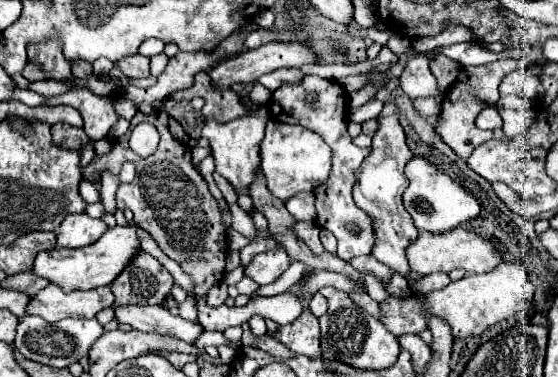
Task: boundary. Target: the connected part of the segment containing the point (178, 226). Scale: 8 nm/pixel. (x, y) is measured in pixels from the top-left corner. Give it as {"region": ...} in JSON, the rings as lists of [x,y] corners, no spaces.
{"region":[[[156,111],[152,115],[136,113],[130,125],[138,125],[142,121],[148,121],[156,125],[160,131],[160,145],[158,151],[146,159],[138,159],[138,155],[132,153],[128,147],[130,129],[126,135],[118,137],[110,149],[108,155],[94,159],[94,163],[84,171],[84,179],[92,181],[94,173],[100,173],[102,169],[110,169],[114,175],[120,173],[122,165],[126,161],[132,161],[136,165],[136,179],[132,183],[120,183],[116,201],[120,209],[130,209],[134,213],[134,223],[142,229],[146,229],[158,247],[174,259],[188,275],[194,277],[196,283],[208,283],[208,289],[218,285],[222,281],[222,273],[226,267],[226,231],[228,227],[222,221],[222,209],[218,205],[218,199],[210,193],[208,183],[200,177],[200,173],[192,165],[192,149],[188,145],[182,145],[174,141],[168,129],[170,115],[166,111]]]}

